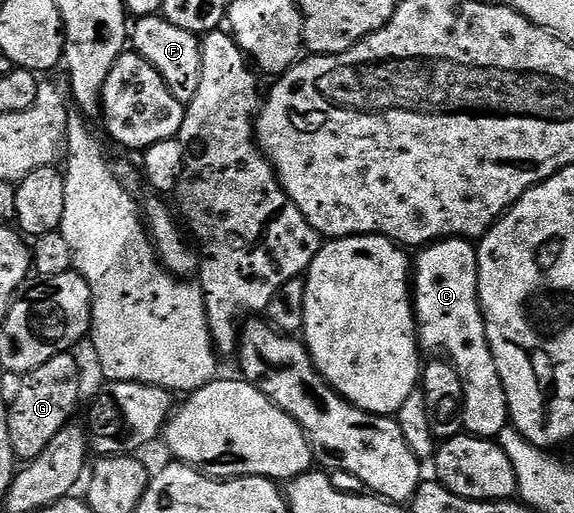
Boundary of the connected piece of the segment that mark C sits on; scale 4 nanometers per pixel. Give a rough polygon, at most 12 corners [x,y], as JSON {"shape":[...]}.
{"shape":[[479,253],[413,259],[420,344],[463,382],[462,430],[498,440],[507,398],[479,305]]}

